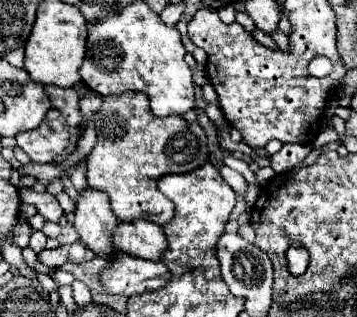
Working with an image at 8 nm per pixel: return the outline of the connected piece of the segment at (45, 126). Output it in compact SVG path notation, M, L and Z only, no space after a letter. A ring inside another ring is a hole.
M50 109L40 123L40 127L32 131L24 131L16 137L18 147L24 149L34 163L50 163L56 155L60 155L68 145L70 133L66 119L60 111Z

